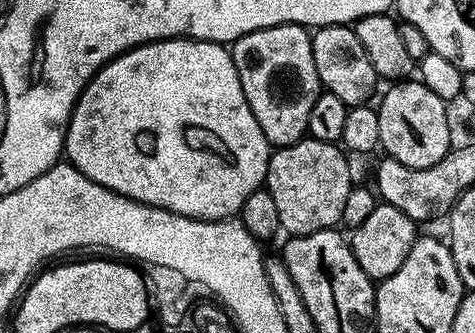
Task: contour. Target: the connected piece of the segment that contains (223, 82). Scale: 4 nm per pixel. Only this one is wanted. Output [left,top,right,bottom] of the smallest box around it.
[65,38,272,222]

